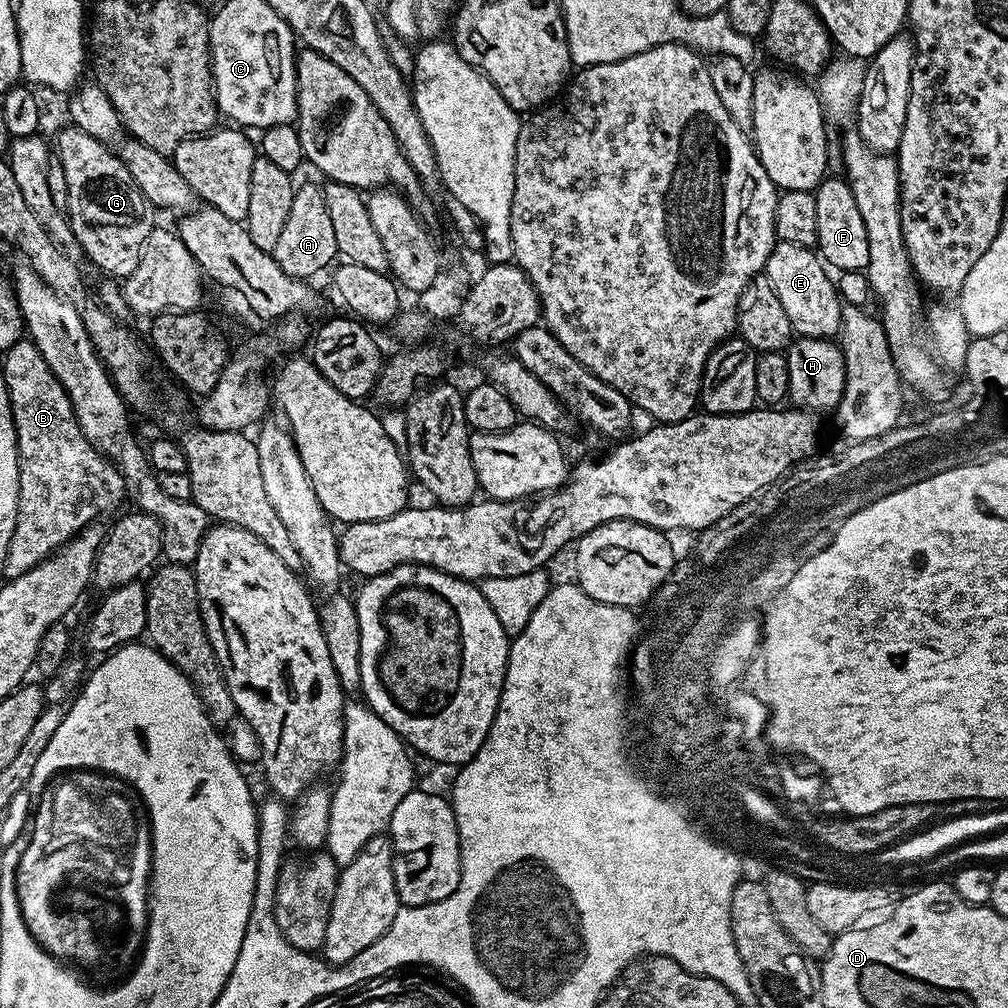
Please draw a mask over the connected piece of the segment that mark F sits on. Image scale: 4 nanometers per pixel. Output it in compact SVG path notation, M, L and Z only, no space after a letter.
M825 177L823 183L816 188L814 198L818 229L816 248L821 259L838 272L865 271L870 260L869 239L866 224L858 211L858 204L854 201L851 185L843 177Z

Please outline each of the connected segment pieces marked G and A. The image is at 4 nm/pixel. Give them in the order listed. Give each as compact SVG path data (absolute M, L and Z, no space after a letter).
M67 127L57 134L54 148L62 162L62 170L66 170L68 224L74 230L74 238L80 243L81 253L85 257L88 255L102 271L109 272L109 277L127 278L134 266L138 266L138 258L144 252L144 243L150 238L150 230L157 227L157 209L144 197L142 190L138 190L138 182L130 178L130 170L126 170L119 155L115 151L108 151L109 145L105 141L90 138L90 134L78 127Z
M319 183L299 185L296 188L294 202L290 202L290 214L286 217L286 227L271 254L274 262L278 262L278 266L290 274L290 278L305 282L311 281L311 276L318 275L332 259L337 259L334 226L330 222L324 190Z

